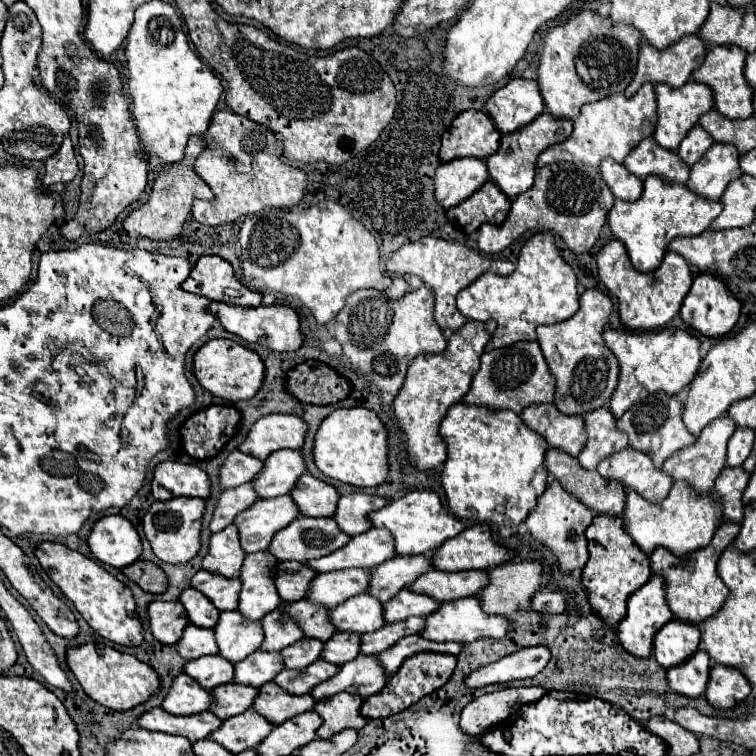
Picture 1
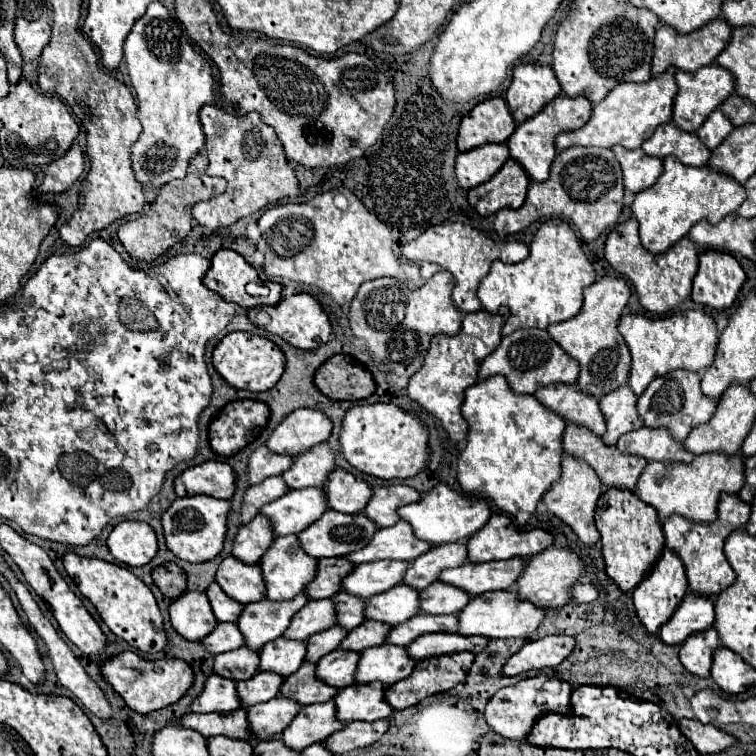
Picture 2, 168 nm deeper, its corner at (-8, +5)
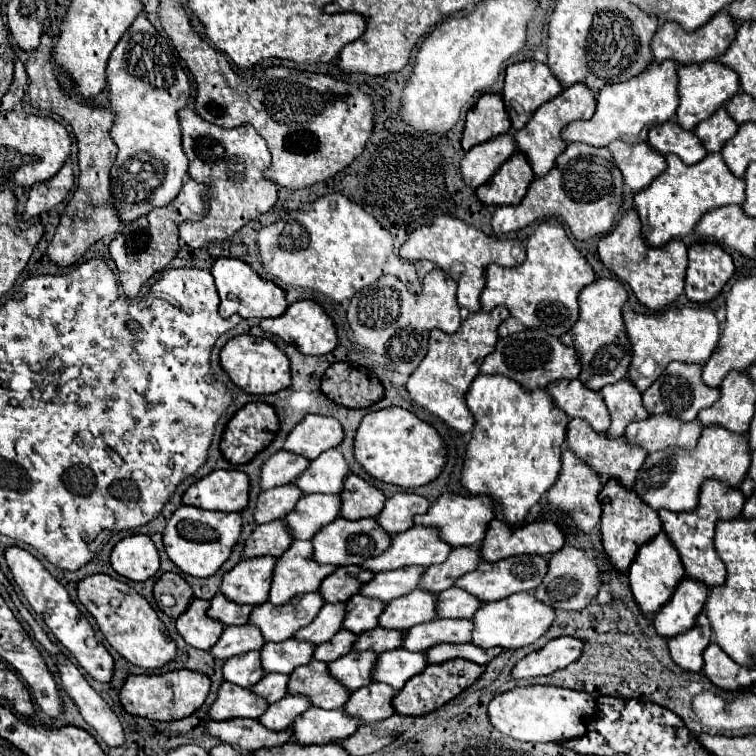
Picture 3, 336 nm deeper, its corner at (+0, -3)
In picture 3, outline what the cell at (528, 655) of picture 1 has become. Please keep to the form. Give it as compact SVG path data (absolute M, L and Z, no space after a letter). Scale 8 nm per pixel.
M557 637L549 641L545 647L525 655L511 671L513 679L529 679L529 677L539 677L539 675L551 675L575 659L579 659L583 649L583 641L575 637Z

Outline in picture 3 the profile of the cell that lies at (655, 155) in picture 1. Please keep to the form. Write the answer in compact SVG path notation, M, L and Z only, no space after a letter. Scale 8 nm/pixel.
M667 121L663 125L653 127L649 131L647 143L651 149L655 149L661 155L669 155L669 153L679 155L685 165L695 165L707 155L707 151L703 149L703 145L695 137L695 133L679 129L679 125L675 125L675 121L673 123Z

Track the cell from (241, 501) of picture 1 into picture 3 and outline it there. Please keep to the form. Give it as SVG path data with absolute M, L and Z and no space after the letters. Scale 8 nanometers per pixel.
M281 485L281 487L273 487L269 491L263 491L257 499L257 507L255 507L255 523L267 523L267 521L275 521L285 517L293 507L295 501L301 497L299 489L295 489L295 485Z

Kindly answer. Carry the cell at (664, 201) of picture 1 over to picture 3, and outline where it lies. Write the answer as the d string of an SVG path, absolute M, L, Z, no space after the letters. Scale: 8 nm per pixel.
M709 153L703 161L699 161L693 167L685 167L679 161L679 157L665 157L665 161L667 161L667 169L653 181L653 185L649 185L647 189L643 189L635 195L635 211L639 213L639 219L643 225L641 233L649 247L661 247L661 245L669 243L671 239L683 239L687 233L693 231L697 221L707 211L725 207L725 205L741 205L745 201L745 181L737 179L737 177L733 177L733 173L729 173L721 153Z

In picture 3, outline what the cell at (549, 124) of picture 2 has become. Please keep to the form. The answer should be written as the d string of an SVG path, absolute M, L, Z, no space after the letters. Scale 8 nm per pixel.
M577 83L573 87L563 89L555 99L547 101L537 113L533 113L531 121L521 131L515 131L513 133L515 145L517 145L517 149L521 153L527 155L535 177L547 175L551 171L555 159L565 151L565 143L559 137L561 135L561 129L567 127L571 121L591 119L593 111L595 111L595 95L591 95L591 91L587 91L587 87L583 87L583 85Z

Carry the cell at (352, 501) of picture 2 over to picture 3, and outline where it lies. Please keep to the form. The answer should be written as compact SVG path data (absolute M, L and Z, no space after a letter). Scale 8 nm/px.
M357 475L345 477L339 497L341 497L341 517L345 519L377 517L385 501L385 495L379 489L375 489Z

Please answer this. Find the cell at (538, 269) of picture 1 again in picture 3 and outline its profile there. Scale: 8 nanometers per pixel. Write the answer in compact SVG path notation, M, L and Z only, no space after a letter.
M551 217L545 219L529 237L527 257L521 265L511 269L489 265L487 283L479 301L483 311L491 311L499 305L509 309L509 319L505 319L497 329L499 337L507 337L525 329L539 329L559 337L575 325L579 317L577 297L581 289L593 281L595 275L591 265L567 239L563 225L555 217Z

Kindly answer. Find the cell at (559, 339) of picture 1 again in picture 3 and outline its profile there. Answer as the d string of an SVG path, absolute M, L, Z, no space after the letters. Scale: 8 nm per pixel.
M597 279L579 293L579 319L577 323L559 337L567 347L573 347L581 361L579 381L591 389L601 391L605 385L613 385L627 377L631 361L631 343L623 329L621 307L627 301L627 289L619 279Z

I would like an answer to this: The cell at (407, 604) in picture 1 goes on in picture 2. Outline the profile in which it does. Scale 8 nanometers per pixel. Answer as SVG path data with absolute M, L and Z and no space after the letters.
M443 581L419 591L419 605L423 613L459 613L469 599L469 593L463 593L463 589L455 589Z

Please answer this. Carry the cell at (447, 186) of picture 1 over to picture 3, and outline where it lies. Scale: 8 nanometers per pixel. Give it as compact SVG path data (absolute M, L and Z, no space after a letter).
M511 133L485 141L483 145L475 145L461 159L461 177L465 185L469 185L471 189L485 185L513 153L515 141Z

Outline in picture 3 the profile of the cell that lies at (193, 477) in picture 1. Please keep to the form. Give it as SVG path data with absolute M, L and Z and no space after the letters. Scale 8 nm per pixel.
M211 471L183 493L183 505L209 511L241 511L247 505L249 477L243 471Z

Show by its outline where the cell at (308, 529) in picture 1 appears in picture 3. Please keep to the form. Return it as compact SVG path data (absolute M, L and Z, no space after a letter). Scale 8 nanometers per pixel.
M337 517L323 529L319 529L313 539L313 559L321 565L361 565L365 559L375 557L387 549L391 543L389 533L383 533L379 529L375 519L359 519L359 521L347 521L343 517Z

